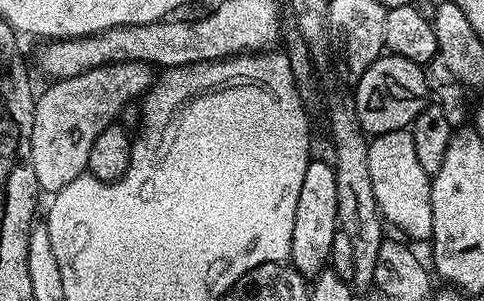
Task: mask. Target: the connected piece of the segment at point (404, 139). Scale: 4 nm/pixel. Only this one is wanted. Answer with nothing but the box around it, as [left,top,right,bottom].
[369,130,433,241]

